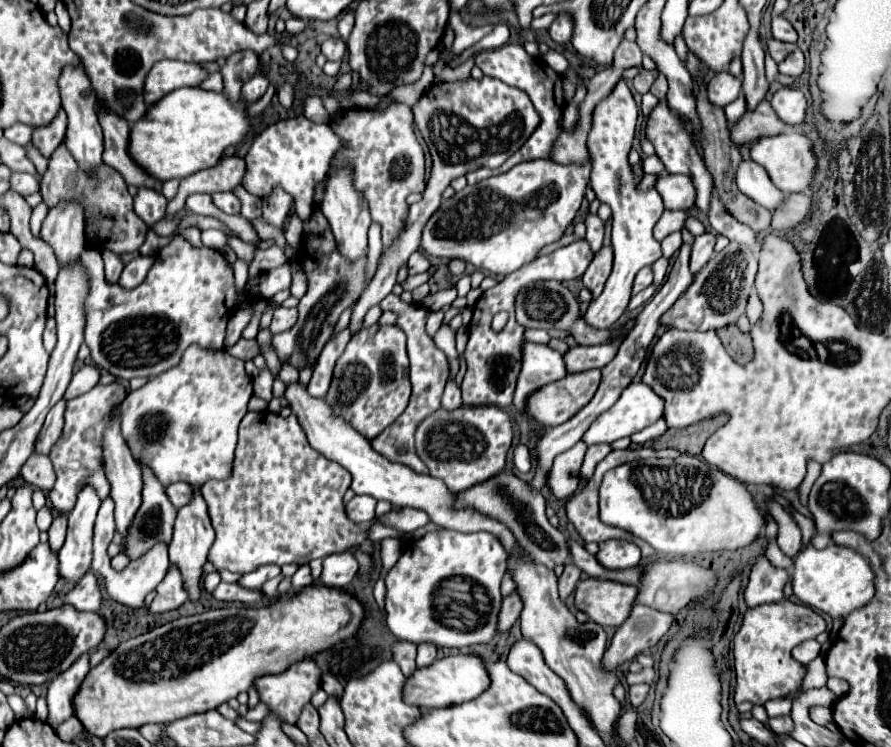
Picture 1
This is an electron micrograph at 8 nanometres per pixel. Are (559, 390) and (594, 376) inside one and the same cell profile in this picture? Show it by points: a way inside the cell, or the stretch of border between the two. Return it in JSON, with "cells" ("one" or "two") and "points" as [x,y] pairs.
{"cells":"one","points":[[560,386]]}

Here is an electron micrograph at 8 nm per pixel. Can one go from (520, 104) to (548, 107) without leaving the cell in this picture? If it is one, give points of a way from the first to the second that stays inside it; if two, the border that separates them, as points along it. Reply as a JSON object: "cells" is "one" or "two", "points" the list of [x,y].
{"cells":"two","points":[[524,145],[535,132],[535,129],[541,124],[541,116],[536,112],[535,106],[527,93],[492,77]]}

